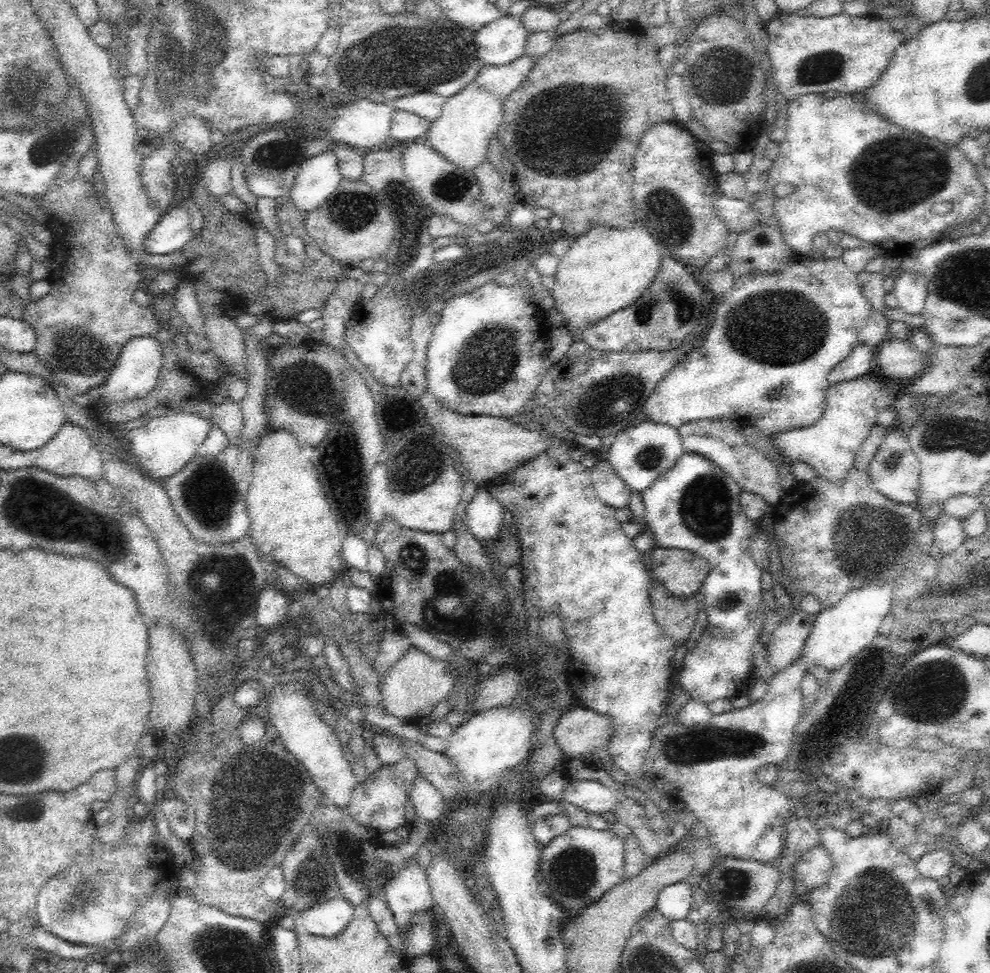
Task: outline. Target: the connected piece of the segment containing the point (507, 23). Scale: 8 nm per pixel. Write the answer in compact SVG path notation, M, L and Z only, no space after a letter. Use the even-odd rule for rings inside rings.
M506 14L475 31L477 57L482 64L508 64L525 53L529 30L521 17Z

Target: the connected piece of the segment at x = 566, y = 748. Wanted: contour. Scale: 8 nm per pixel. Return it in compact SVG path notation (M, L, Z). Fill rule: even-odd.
M572 705L558 719L554 732L565 758L580 758L588 752L600 751L604 754L613 733L613 726L607 716Z

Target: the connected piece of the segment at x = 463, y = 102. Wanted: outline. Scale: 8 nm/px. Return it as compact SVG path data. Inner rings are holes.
M475 82L465 86L458 94L447 97L442 105L440 116L434 119L427 130L428 140L432 149L446 160L463 169L473 170L487 162L486 155L490 140L496 136L503 118L503 100L478 86Z

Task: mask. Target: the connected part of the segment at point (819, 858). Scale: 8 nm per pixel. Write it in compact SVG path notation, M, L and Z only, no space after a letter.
M820 845L808 850L795 864L792 870L796 874L798 892L800 890L811 891L826 884L833 870L833 861L827 850Z

